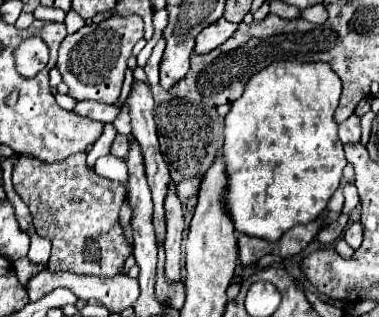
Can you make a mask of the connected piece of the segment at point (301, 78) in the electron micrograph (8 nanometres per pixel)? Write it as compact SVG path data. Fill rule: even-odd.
M288 61L282 73L264 69L250 77L242 97L232 101L224 125L222 155L226 157L226 171L230 177L230 193L226 199L238 231L250 237L278 241L288 229L300 223L312 223L326 209L328 199L340 185L346 165L344 149L338 139L338 125L334 121L340 93L342 81L328 63Z

